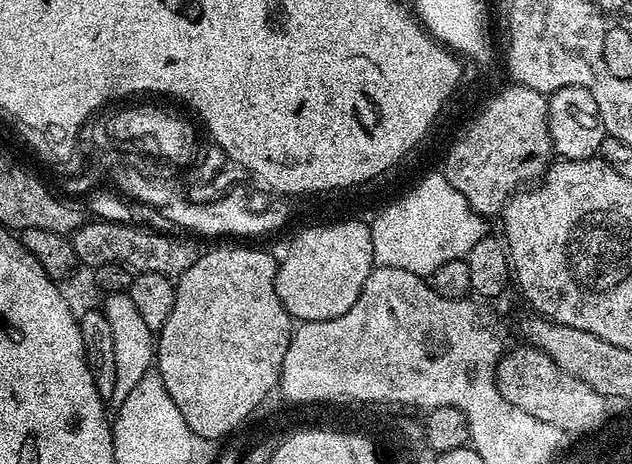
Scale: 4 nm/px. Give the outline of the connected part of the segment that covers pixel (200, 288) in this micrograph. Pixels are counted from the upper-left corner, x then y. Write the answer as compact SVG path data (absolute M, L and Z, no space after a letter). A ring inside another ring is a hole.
M220 247L217 251L205 250L190 269L186 269L184 275L179 276L176 283L176 300L174 309L170 313L170 321L158 332L158 338L154 343L154 367L162 377L162 385L166 385L166 393L178 405L178 413L181 419L186 421L188 429L202 437L216 438L223 440L224 435L234 432L240 426L240 419L247 412L250 401L255 401L258 393L266 390L266 385L272 383L275 367L282 367L286 357L286 349L292 340L294 320L282 305L282 301L276 292L276 269L278 266L277 256L272 256L268 251L259 251L256 247Z

